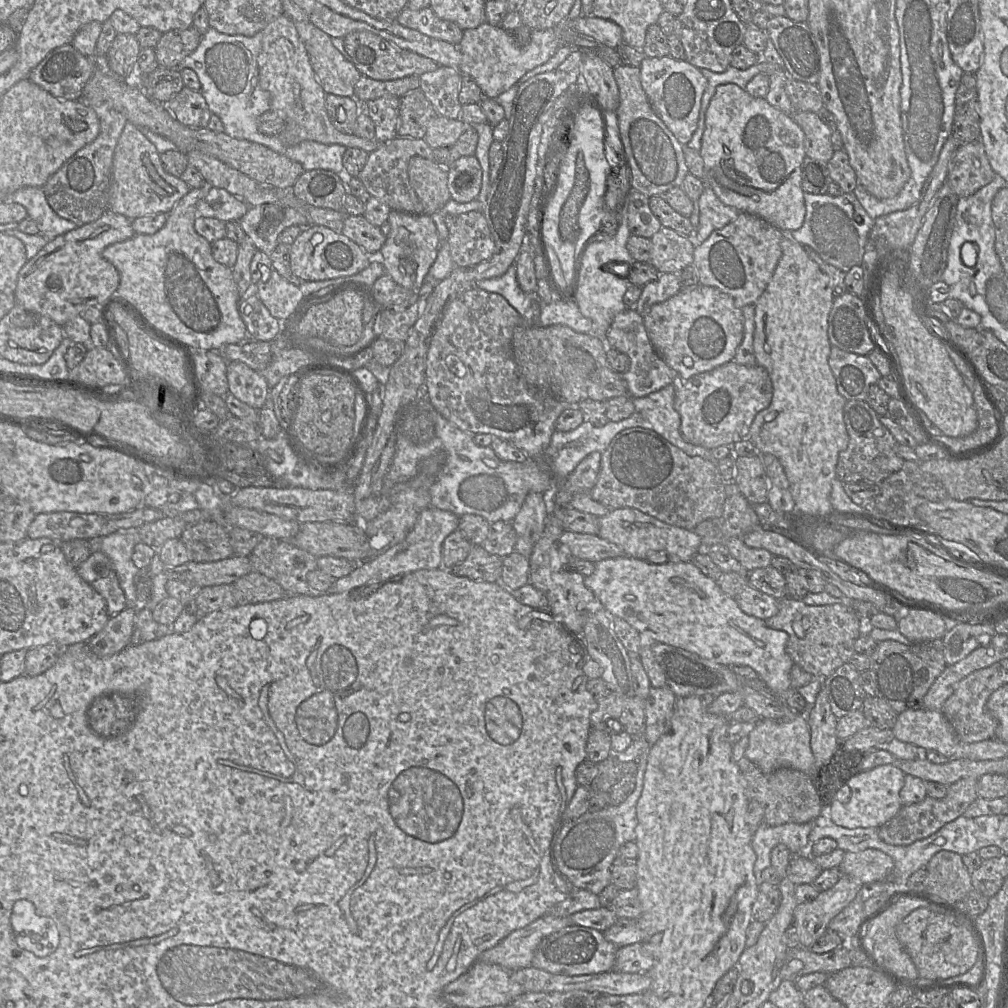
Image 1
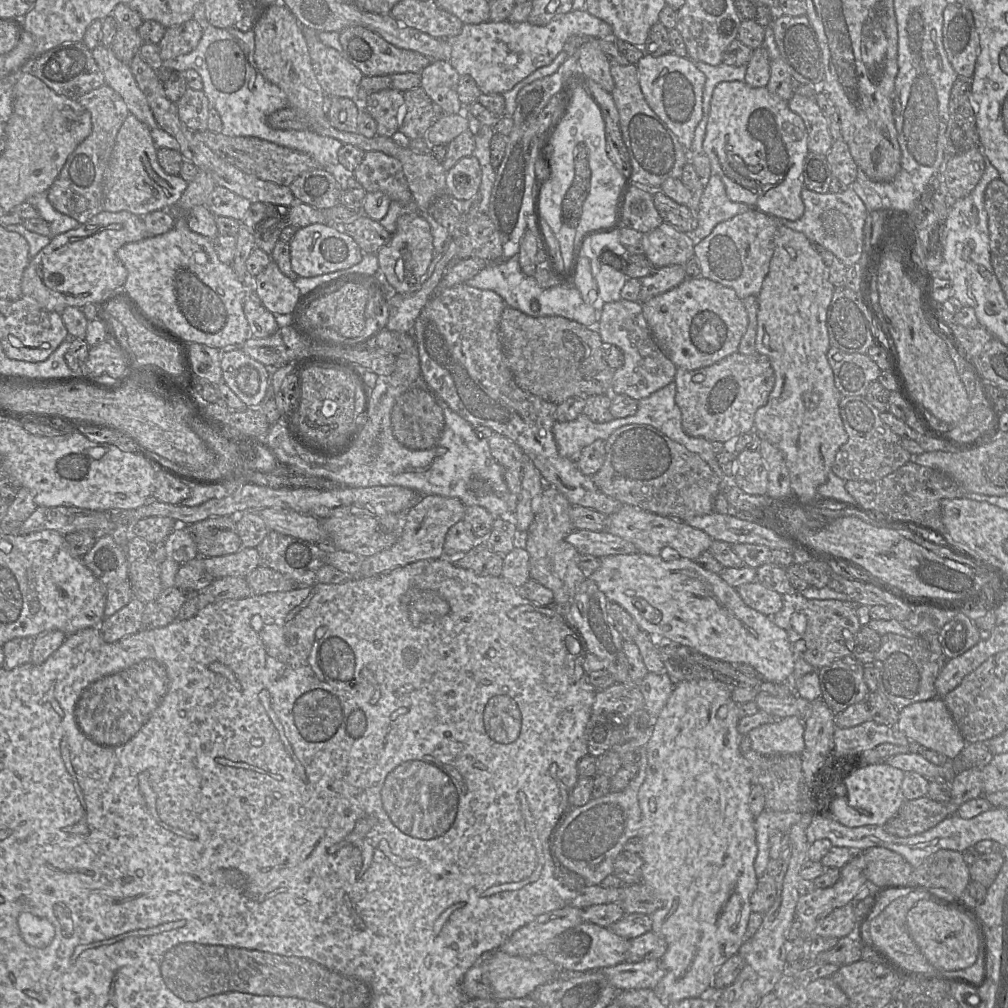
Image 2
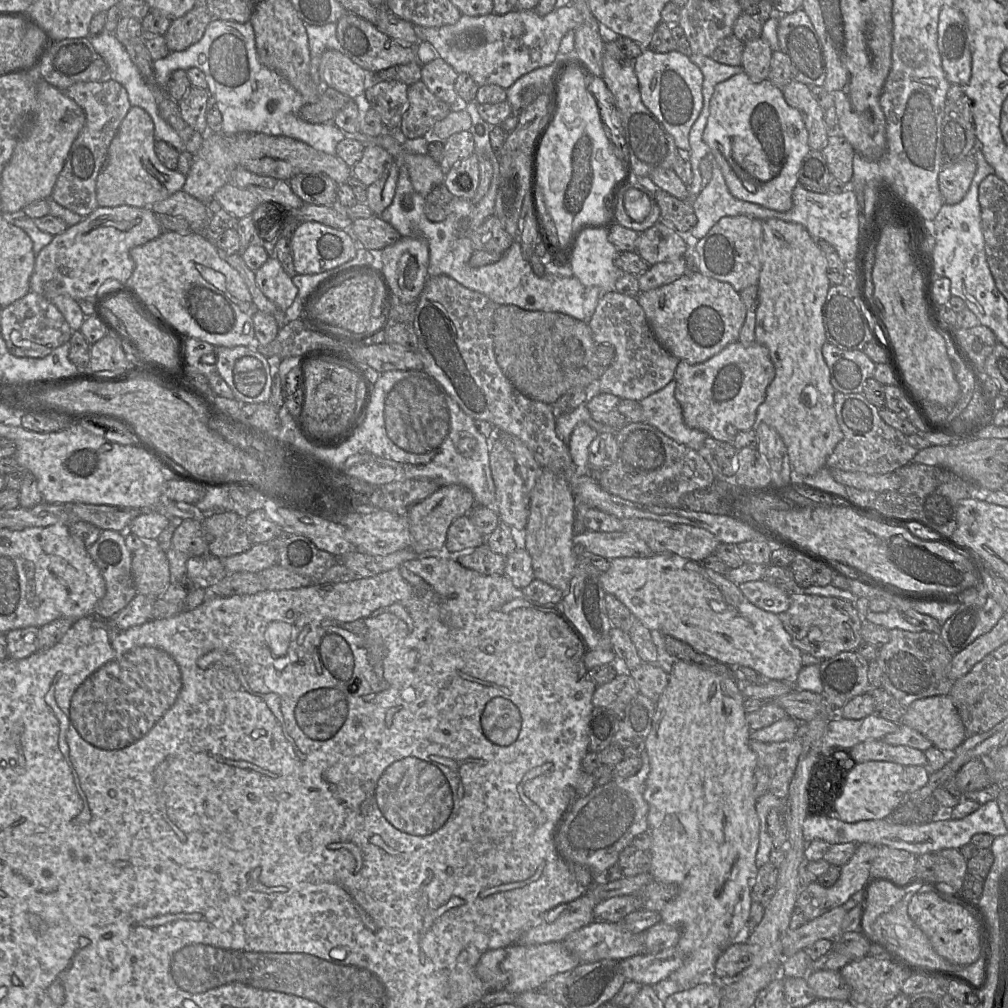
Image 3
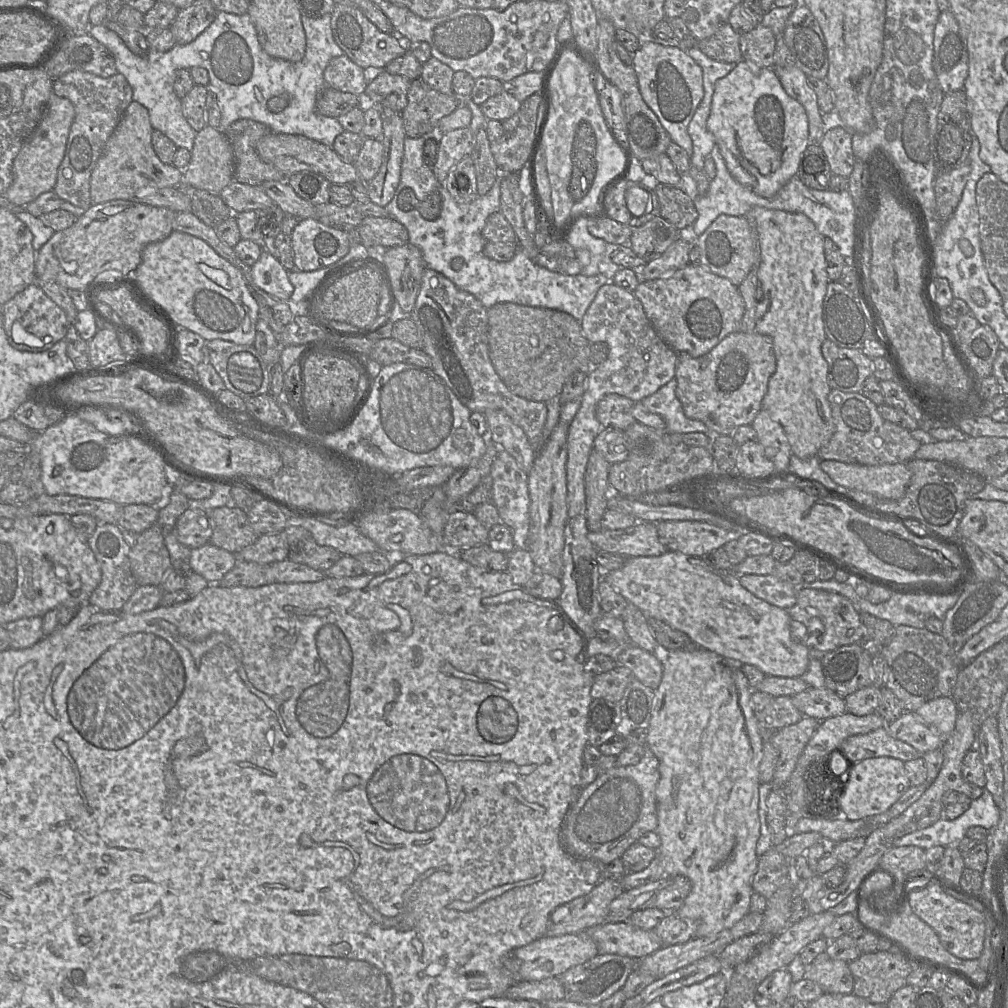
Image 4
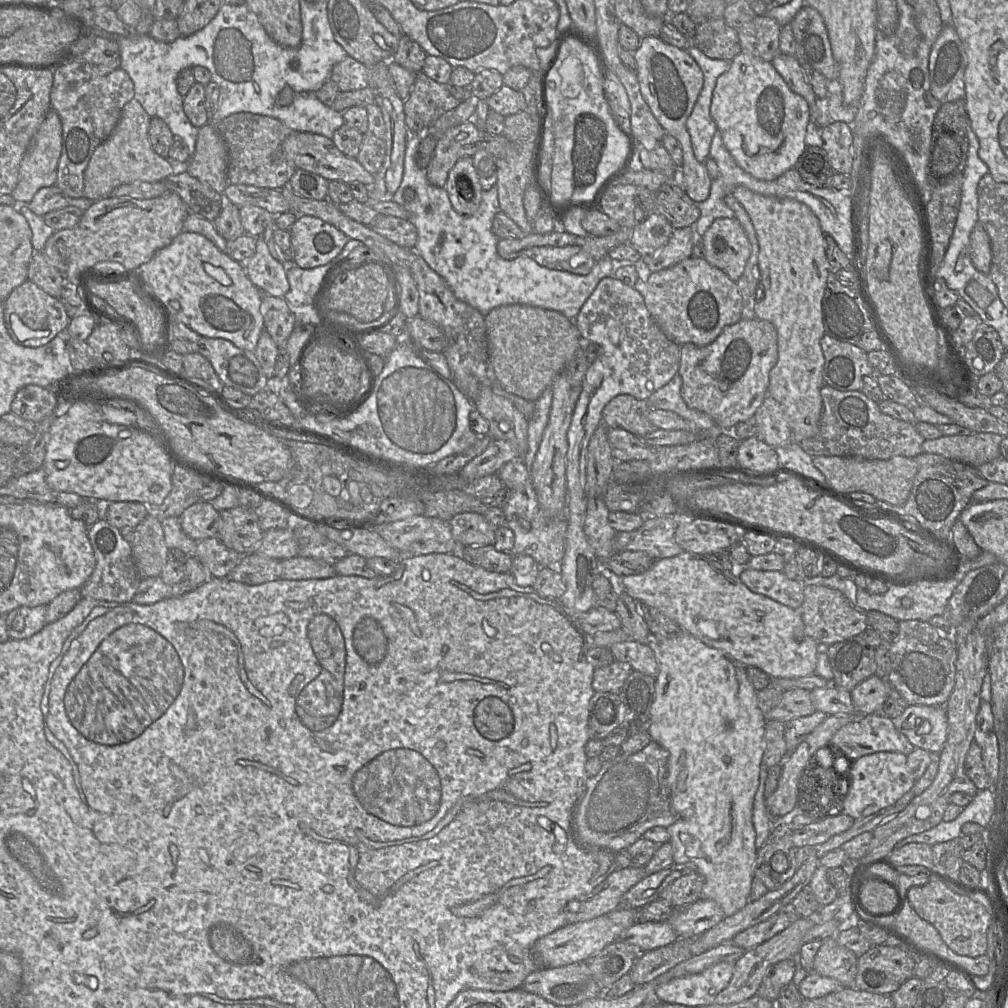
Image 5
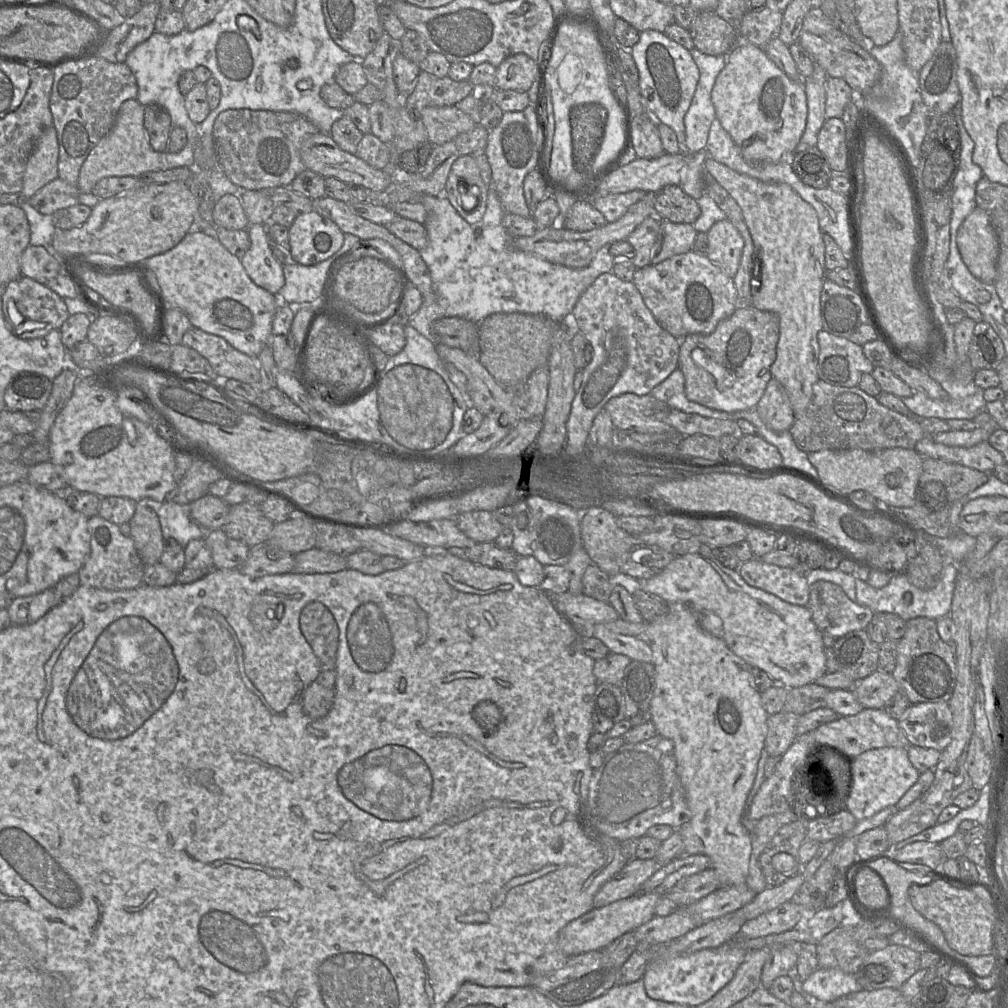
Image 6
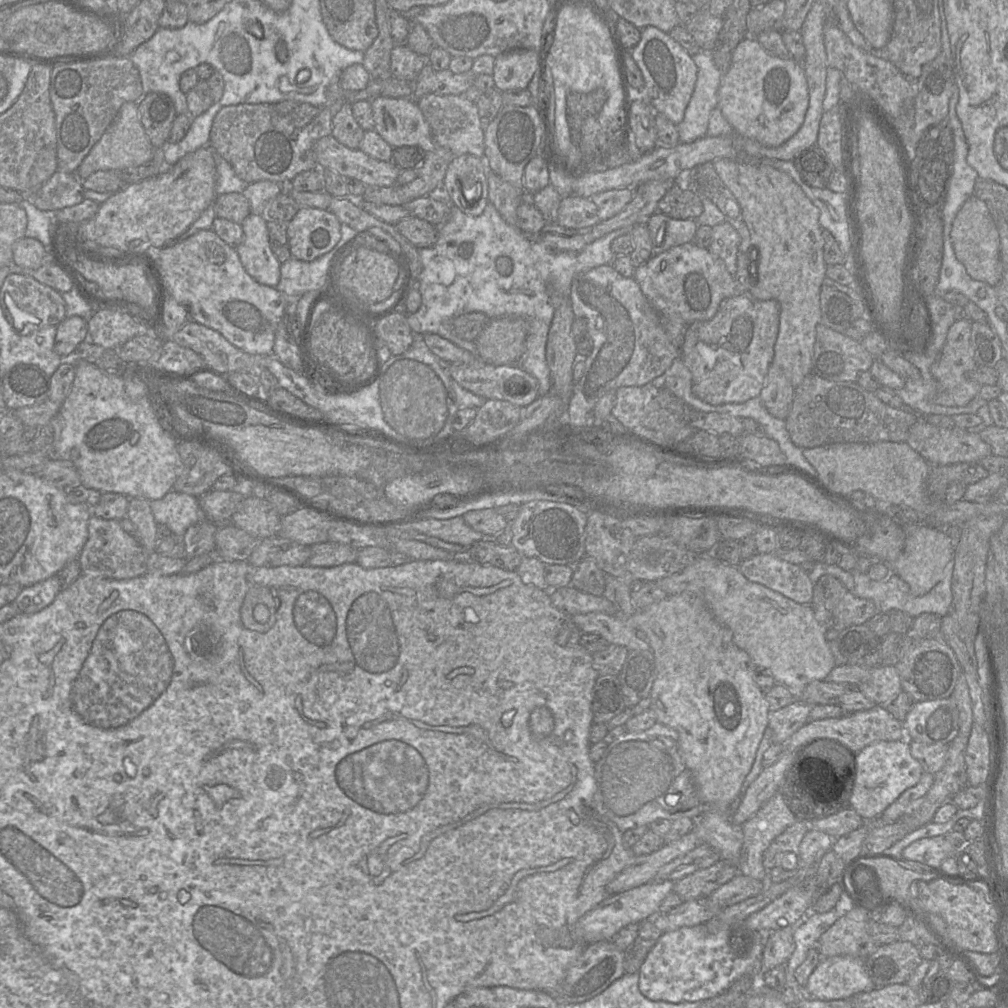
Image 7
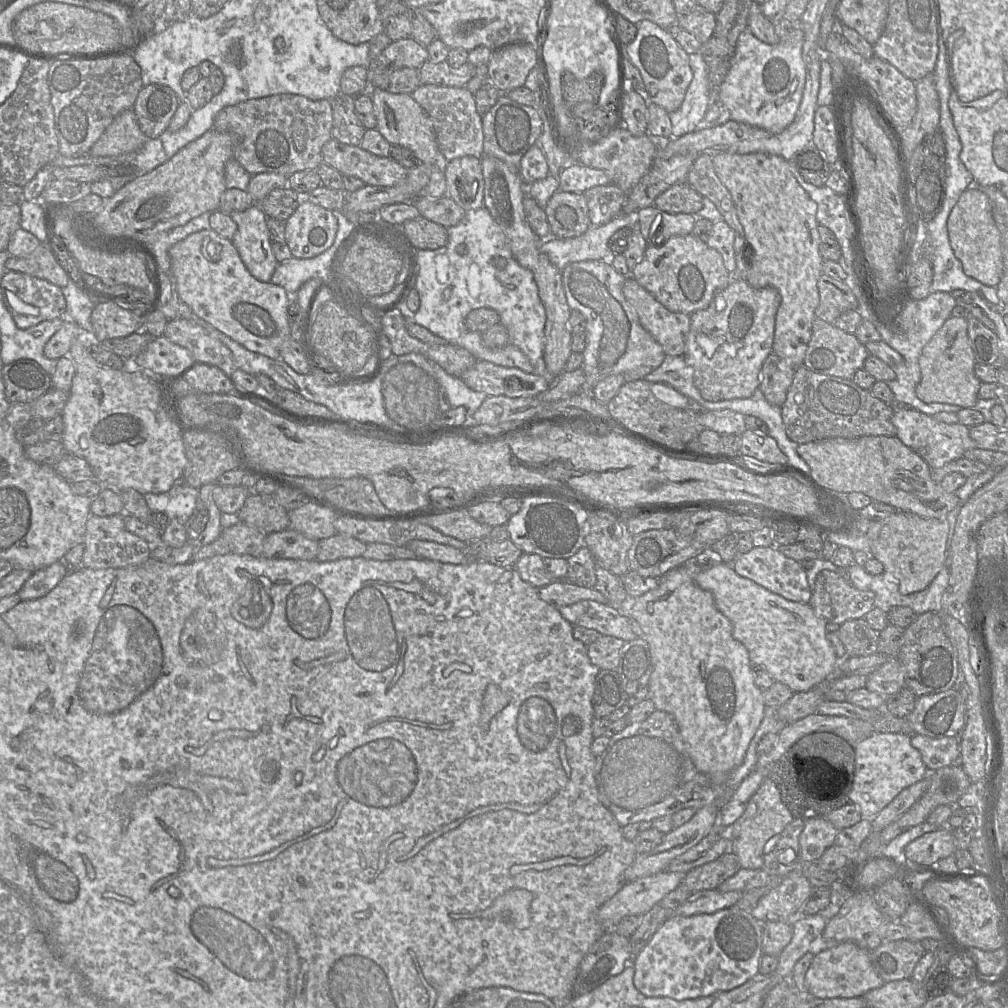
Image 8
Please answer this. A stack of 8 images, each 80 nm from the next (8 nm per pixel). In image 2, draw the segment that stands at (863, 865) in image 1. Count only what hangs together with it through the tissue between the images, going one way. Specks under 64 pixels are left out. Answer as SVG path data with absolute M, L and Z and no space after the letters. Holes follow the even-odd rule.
M871 847L862 853L865 877L871 886L883 889L911 881L913 867L900 854L883 847Z

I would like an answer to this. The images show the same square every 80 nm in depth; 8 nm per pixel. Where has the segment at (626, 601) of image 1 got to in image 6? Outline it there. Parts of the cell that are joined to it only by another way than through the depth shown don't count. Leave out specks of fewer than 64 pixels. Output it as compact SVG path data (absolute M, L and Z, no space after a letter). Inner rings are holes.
M712 551L677 556L659 574L638 581L639 588L645 592L656 594L668 603L689 606L706 632L724 641L735 655L752 667L765 671L776 684L797 688L814 683L826 673L823 634L813 622L810 610L748 585L739 573L722 565Z

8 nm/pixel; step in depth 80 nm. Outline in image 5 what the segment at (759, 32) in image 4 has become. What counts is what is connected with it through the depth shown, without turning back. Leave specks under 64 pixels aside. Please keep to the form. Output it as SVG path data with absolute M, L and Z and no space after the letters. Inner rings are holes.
M767 15L756 16L737 29L741 50L772 62L779 51L780 25Z

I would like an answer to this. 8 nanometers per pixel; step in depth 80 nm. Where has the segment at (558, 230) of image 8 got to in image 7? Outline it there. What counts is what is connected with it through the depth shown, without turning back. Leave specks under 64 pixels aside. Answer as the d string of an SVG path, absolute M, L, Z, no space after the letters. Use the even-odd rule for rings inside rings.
M568 195L560 199L554 222L565 229L577 230L592 227L600 219L590 198Z

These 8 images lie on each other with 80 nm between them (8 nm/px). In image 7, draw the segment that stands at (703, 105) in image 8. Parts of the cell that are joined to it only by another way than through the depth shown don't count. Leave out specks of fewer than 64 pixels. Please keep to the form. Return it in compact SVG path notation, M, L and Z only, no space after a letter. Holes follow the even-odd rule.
M700 50L691 57L697 66L697 79L683 120L676 125L680 143L691 143L706 136L710 114L718 106L722 78L712 51Z

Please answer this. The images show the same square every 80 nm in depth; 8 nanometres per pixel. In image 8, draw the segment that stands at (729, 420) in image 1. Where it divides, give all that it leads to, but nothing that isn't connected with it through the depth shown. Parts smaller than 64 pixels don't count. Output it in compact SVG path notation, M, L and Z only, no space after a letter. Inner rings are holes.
M733 279L722 291L715 294L706 309L690 314L690 329L682 355L694 370L693 382L701 396L711 402L749 398L760 384L760 370L769 354L775 331L775 318L781 295L773 287L755 289L743 279Z

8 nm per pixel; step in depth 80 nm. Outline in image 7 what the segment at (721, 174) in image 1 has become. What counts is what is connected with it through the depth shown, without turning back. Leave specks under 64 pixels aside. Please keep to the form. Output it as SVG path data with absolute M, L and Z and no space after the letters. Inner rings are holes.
M745 37L732 53L731 65L718 89L718 108L742 138L777 147L801 127L808 108L808 87L802 64L767 53L756 37Z

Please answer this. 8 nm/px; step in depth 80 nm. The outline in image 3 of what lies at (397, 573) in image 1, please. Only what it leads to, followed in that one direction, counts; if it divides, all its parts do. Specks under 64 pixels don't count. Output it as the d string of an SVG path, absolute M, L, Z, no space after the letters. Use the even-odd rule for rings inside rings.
M457 484L440 487L424 500L414 504L405 512L411 534L411 545L385 556L375 556L382 571L391 570L409 560L444 552L449 526L455 519L467 515L475 504L473 494L467 488Z

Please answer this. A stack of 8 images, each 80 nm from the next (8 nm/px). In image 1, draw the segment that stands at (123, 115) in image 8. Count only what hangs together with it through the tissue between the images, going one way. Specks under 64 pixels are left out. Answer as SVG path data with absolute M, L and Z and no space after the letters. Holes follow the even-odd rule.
M126 122L114 151L108 210L130 220L155 213L168 214L190 189L181 178L165 171L160 154L141 129Z

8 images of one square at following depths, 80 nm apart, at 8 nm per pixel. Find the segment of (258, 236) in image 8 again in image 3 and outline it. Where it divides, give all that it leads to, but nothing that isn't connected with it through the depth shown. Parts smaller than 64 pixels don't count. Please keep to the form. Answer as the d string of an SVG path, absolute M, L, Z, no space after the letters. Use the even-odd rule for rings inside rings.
M271 257L255 271L255 282L261 292L283 311L288 310L298 289L276 257Z

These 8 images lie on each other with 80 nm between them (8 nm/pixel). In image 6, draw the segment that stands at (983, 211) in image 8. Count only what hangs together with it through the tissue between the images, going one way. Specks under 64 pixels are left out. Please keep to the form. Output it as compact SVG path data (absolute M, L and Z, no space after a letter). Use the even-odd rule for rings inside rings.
M976 206L957 232L961 258L974 277L994 283L997 275L999 241L987 212Z

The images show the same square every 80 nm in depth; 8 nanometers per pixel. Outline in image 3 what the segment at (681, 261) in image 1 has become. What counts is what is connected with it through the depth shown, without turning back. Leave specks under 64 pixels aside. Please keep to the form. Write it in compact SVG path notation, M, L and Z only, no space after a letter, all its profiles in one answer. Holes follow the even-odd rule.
M660 220L639 234L636 252L652 266L684 258L687 249L688 245L676 230Z

